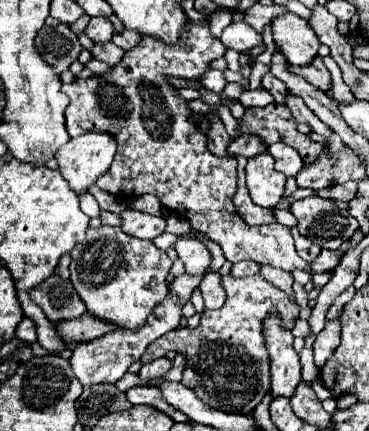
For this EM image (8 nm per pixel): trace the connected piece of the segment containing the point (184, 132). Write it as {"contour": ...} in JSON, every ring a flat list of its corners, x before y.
{"contour":[[188,23,186,31,180,37,182,43,176,45,164,45,162,41,156,41,154,37,144,35,140,45,132,51,126,51,120,65,112,69,110,75,94,75,90,79,74,79,68,85,62,85,62,91,68,95,70,103,66,107,66,127,70,137,77,137,86,133,86,129,110,133,116,139,120,139,120,151,116,153,110,169,96,181,96,185,102,191,108,191,116,197,138,197,144,193,156,195,162,205,170,211,176,211,184,215,192,229,202,231,212,241,216,241,224,257,232,263,250,259,260,265,272,265,282,271,304,271,304,261,298,257,294,249,294,241,290,235,290,229,280,223,270,225,248,225,232,205,232,197,236,193,236,159,234,157,216,157,206,147,206,135,190,121,190,111,186,107,186,101,180,99,174,93,174,87,168,85,166,77,184,77,198,81,200,75,208,71,210,61,224,55,226,47,210,35,208,23,194,25]]}

